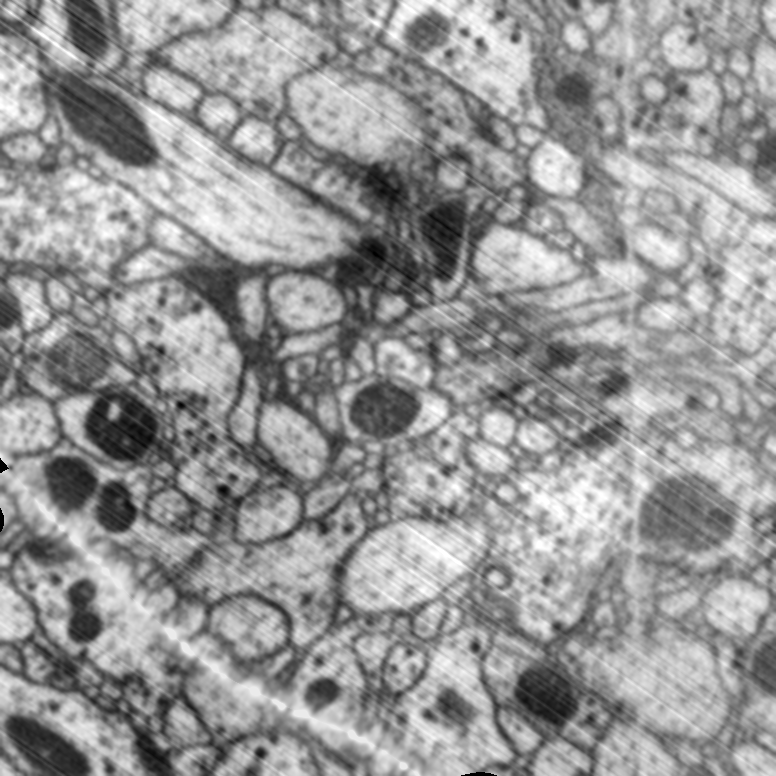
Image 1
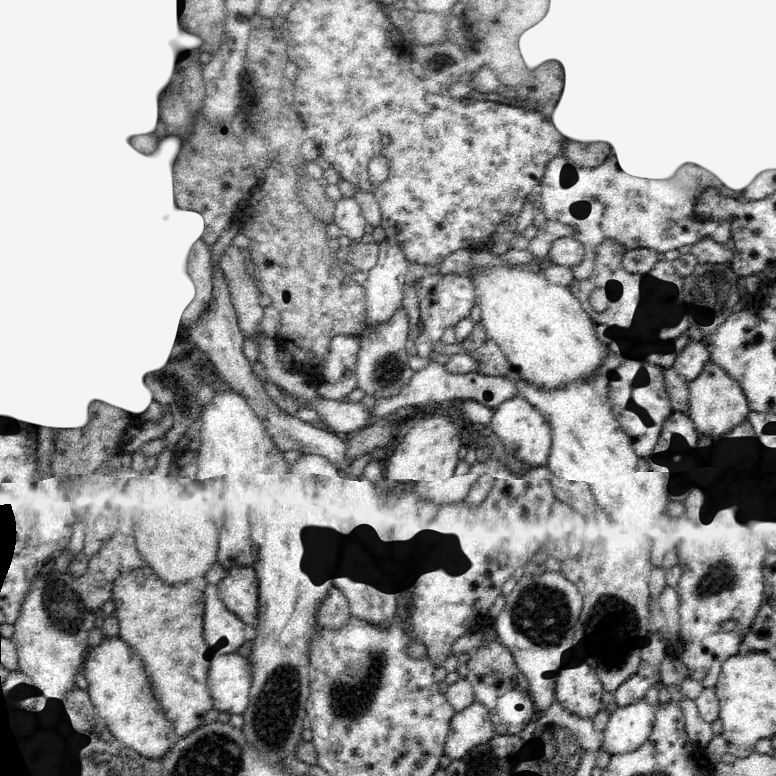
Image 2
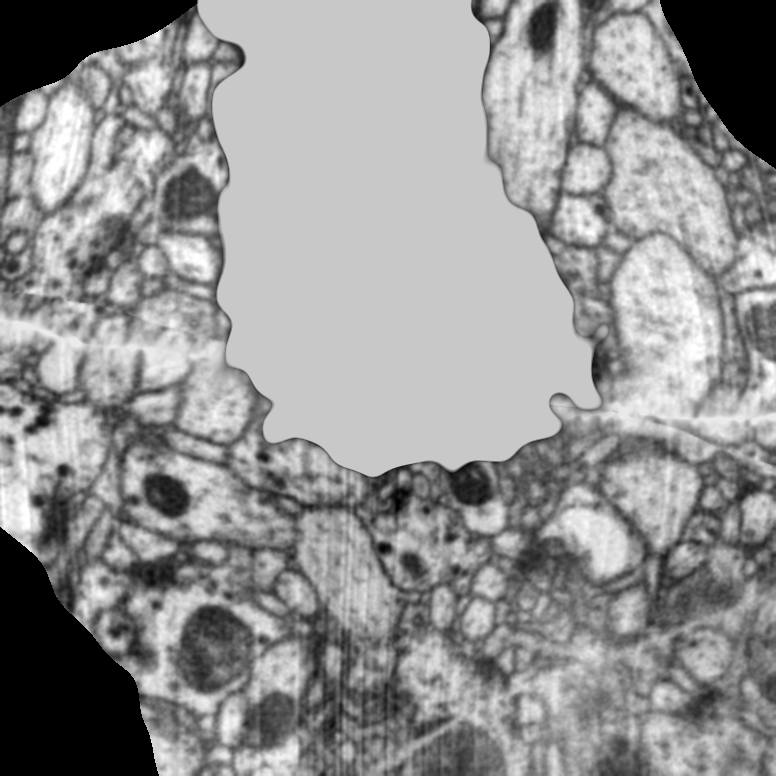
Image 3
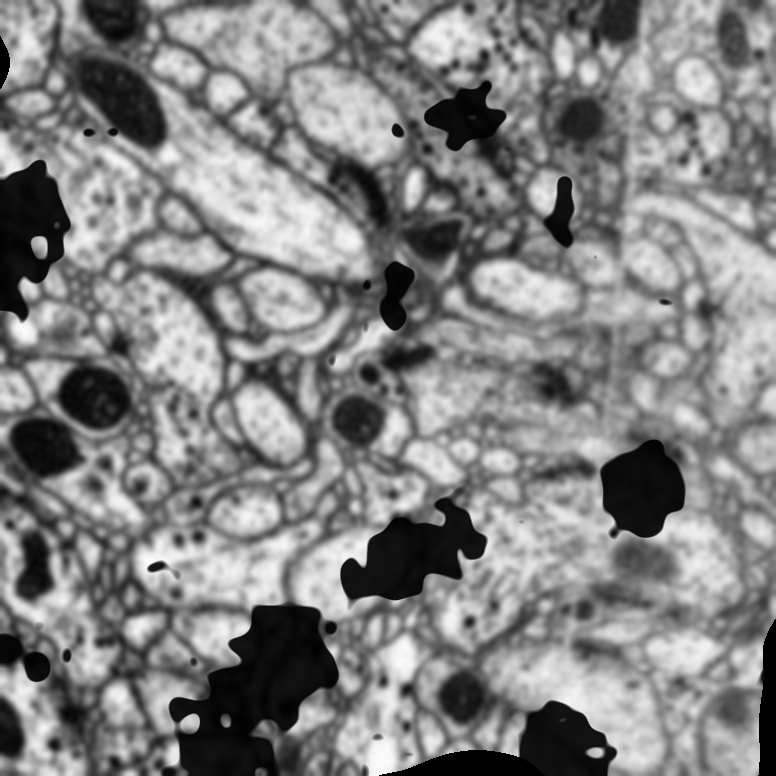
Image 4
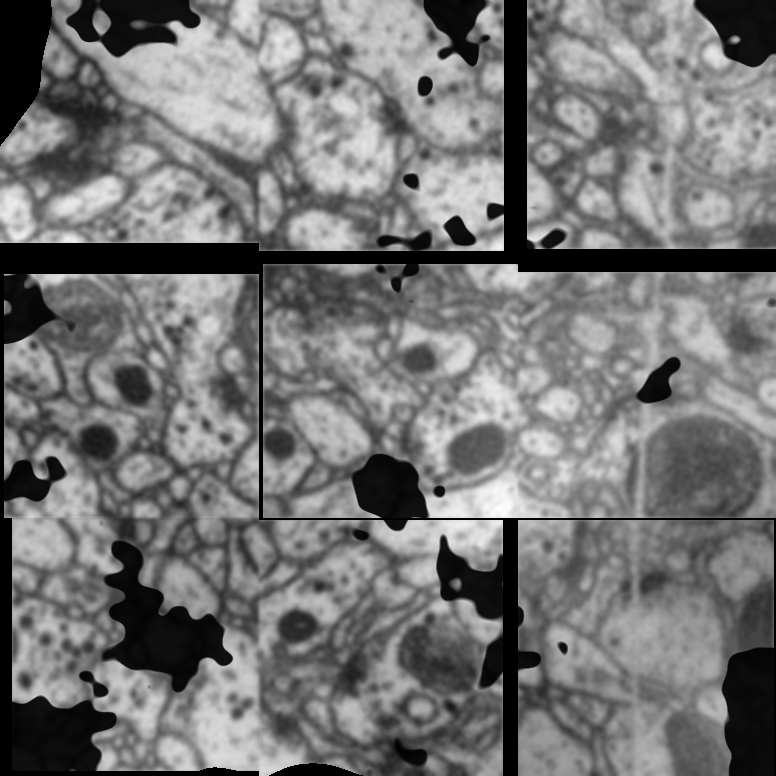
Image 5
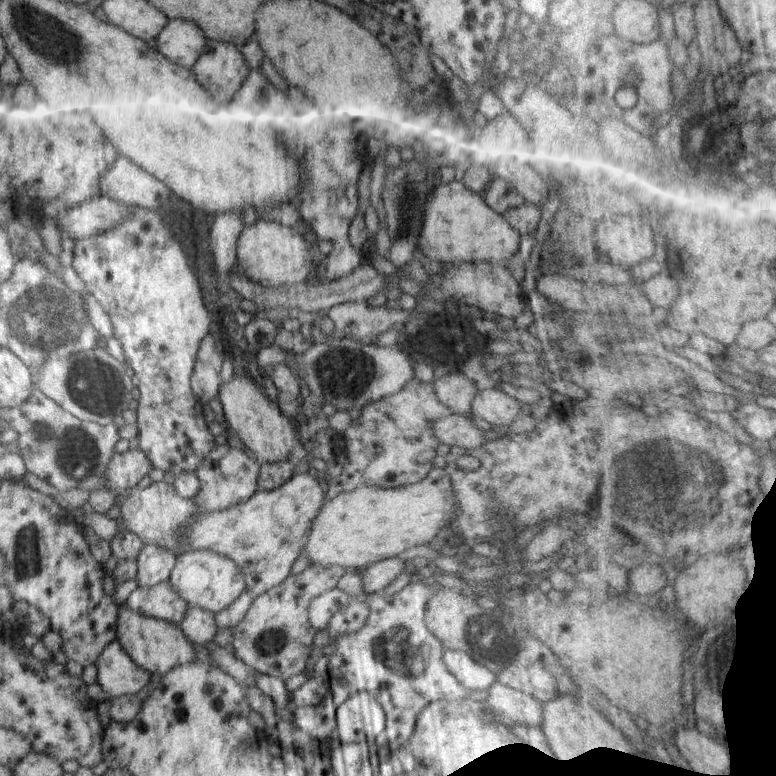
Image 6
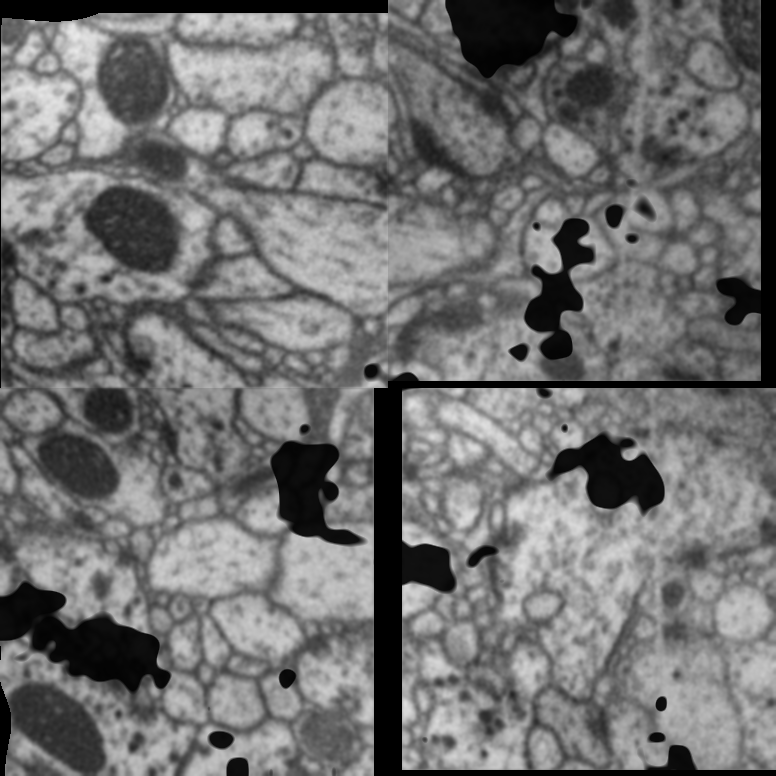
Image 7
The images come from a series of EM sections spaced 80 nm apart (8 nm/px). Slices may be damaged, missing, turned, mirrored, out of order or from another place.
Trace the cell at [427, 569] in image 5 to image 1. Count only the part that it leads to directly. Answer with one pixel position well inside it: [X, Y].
[426, 622]

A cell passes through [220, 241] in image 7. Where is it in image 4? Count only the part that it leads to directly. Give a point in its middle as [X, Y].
[176, 215]

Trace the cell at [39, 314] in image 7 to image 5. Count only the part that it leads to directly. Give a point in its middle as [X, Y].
[12, 206]

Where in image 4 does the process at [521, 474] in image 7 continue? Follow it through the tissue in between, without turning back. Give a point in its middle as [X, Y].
[433, 460]

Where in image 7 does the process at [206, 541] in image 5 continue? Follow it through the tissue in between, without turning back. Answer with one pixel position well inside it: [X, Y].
[184, 638]

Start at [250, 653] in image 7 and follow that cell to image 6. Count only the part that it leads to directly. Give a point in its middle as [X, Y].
[211, 581]

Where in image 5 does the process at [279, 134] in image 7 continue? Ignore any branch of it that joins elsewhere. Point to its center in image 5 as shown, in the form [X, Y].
[250, 12]

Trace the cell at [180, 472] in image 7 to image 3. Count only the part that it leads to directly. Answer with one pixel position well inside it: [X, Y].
[194, 259]

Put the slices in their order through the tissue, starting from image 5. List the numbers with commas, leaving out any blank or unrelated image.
5, 3, 6, 1, 4, 2, 7

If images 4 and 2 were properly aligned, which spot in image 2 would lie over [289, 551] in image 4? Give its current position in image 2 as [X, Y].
[535, 382]

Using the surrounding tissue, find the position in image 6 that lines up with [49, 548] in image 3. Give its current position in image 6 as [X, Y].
[279, 753]

